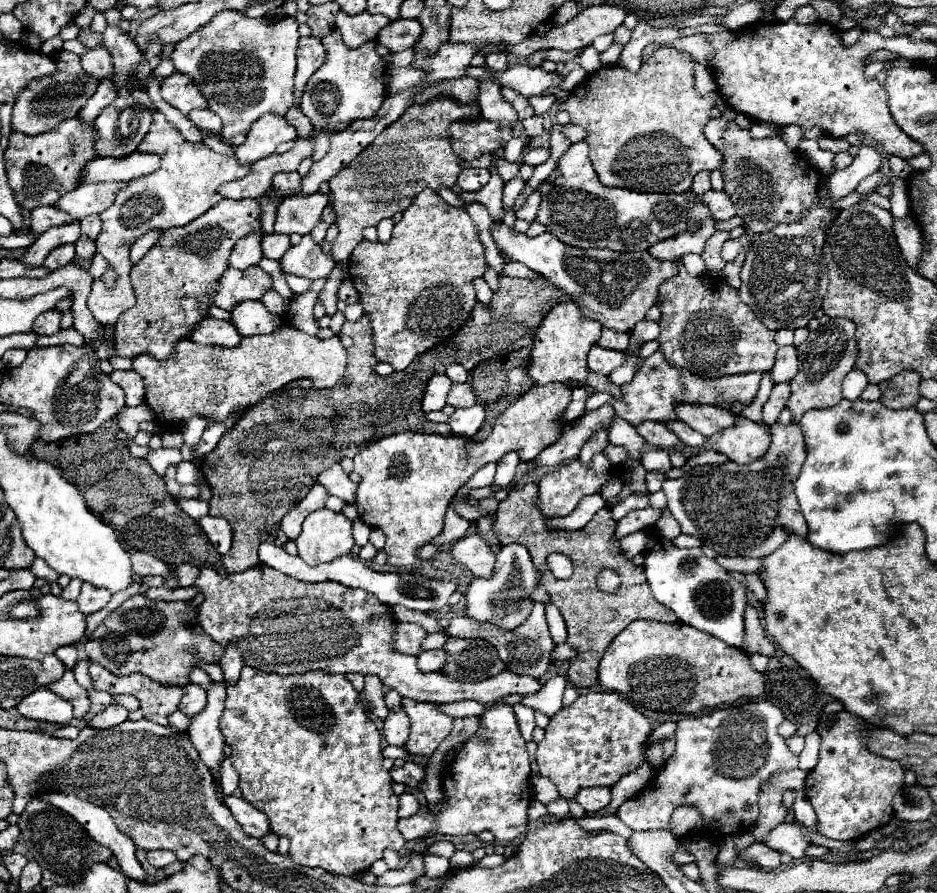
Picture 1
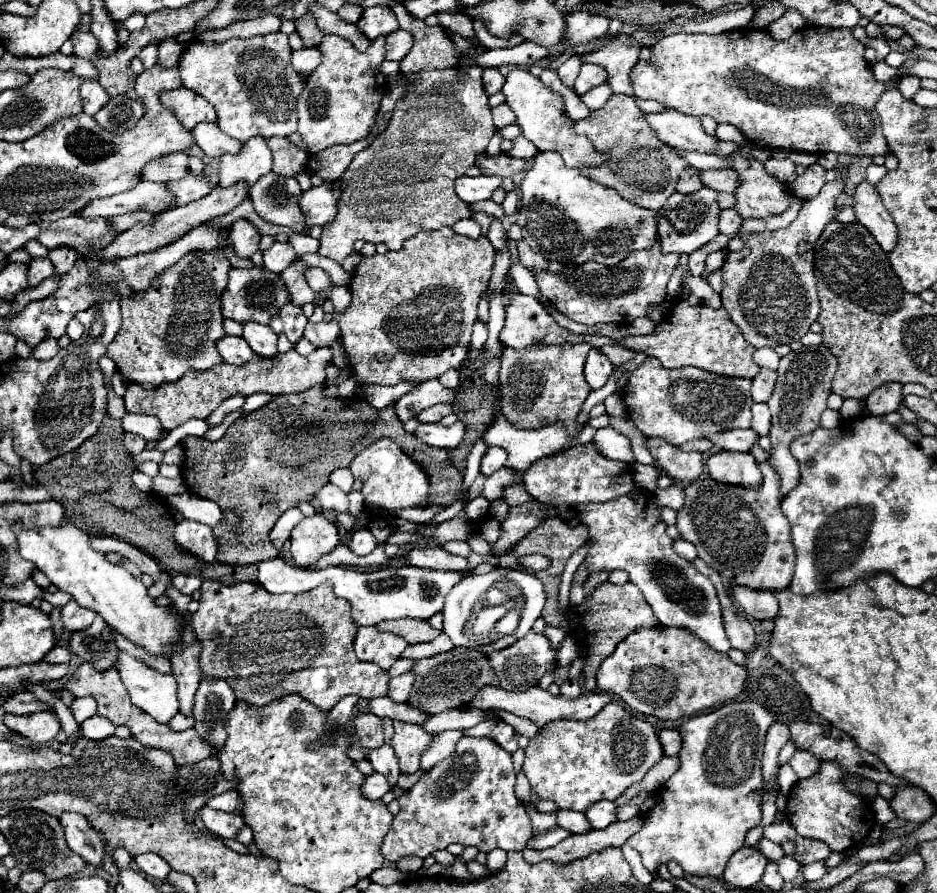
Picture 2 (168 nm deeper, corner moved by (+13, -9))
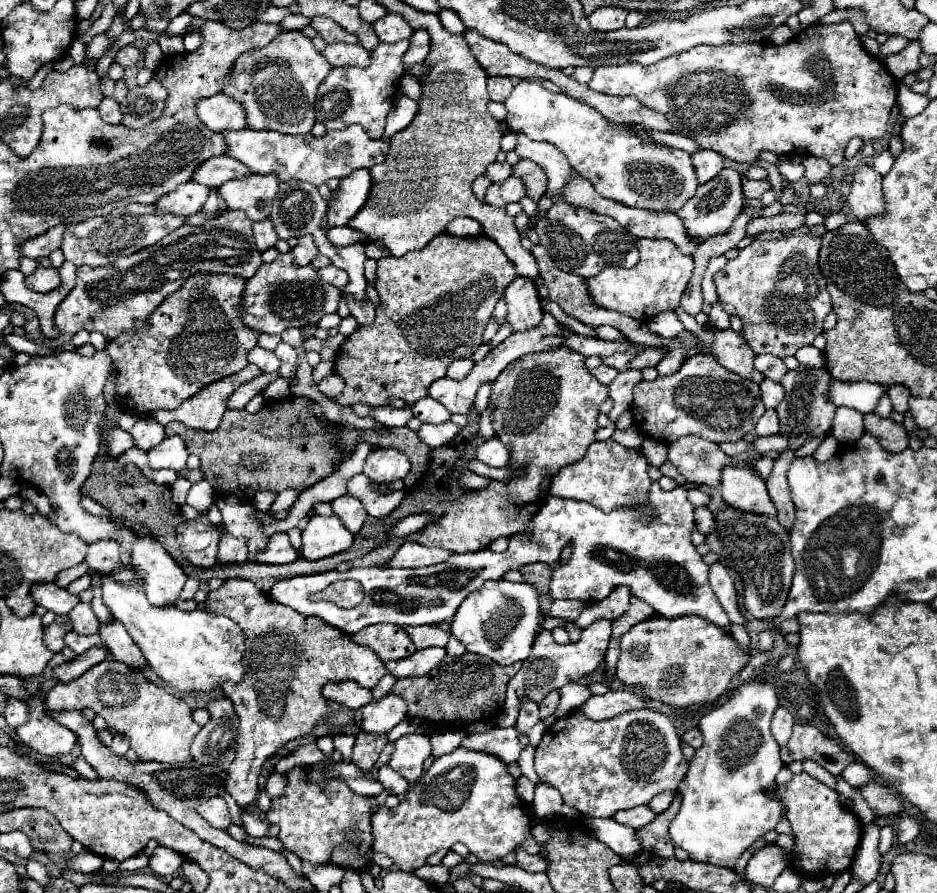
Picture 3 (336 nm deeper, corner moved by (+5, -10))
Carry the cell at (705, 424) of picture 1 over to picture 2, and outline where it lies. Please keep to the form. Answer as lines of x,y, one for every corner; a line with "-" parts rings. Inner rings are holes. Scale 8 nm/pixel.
727,430
721,434
711,434
707,438
713,440
721,450
733,452
751,452
751,448
759,440
759,436
753,430

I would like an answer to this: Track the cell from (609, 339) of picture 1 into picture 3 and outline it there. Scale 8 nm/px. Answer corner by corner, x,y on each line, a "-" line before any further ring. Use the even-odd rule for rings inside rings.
645,349
641,353
637,353
631,361
629,361
629,367
631,369
645,369
645,367
655,367
661,359
665,357
665,351
659,351
659,349

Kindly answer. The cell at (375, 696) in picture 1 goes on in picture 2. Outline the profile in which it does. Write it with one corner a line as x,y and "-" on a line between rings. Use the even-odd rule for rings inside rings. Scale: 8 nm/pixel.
357,714
353,720
355,724
355,734
361,742
363,748
379,748
383,742
383,720
373,716
373,714

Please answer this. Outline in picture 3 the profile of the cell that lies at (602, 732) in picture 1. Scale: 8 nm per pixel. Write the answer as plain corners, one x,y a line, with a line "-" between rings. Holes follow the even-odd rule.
575,709
559,717
535,747
535,771
541,783
559,789
563,801
587,817
611,817
615,811
645,805
665,789
675,791
687,767
671,719
651,709
607,721
585,719

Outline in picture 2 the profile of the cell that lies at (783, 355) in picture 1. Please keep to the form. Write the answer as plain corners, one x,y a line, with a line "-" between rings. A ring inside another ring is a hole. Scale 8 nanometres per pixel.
761,370
753,378
751,396
753,396
755,402
767,402
771,398
773,386
775,386
775,378
777,378
777,372
773,372
773,370

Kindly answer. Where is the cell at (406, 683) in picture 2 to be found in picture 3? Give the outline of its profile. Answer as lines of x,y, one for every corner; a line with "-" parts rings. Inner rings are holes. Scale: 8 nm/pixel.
387,693
377,703
369,703
361,709
361,729
367,733
387,733
391,731
399,721
407,717
407,703
401,699
401,695

